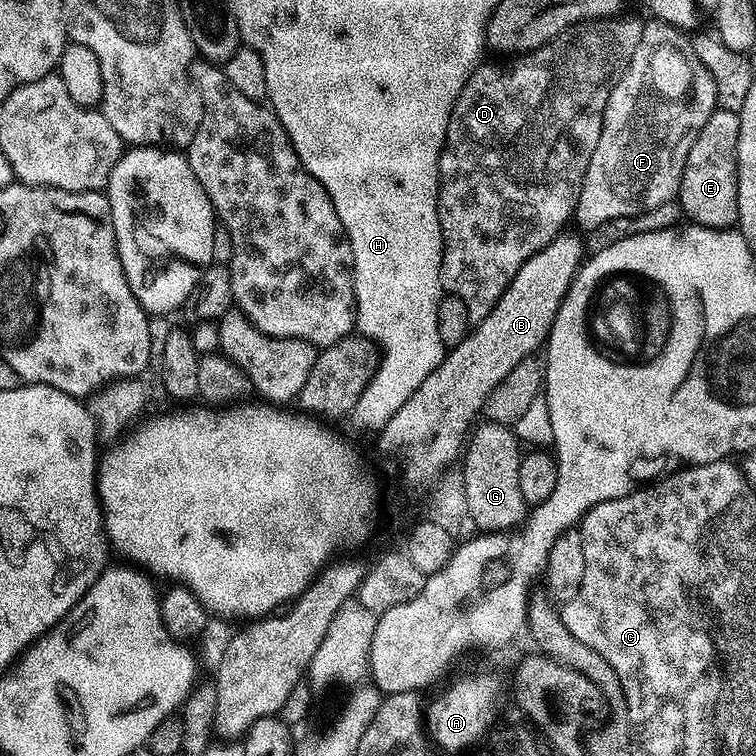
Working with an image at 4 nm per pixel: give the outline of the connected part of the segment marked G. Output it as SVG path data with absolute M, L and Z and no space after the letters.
M480 422L467 437L462 452L465 474L464 507L481 533L506 532L515 529L526 515L522 489L518 486L518 466L522 445L507 424Z

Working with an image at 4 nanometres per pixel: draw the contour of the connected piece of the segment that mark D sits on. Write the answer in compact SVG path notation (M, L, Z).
M616 14L602 20L583 20L582 23L560 32L553 40L542 45L538 50L521 55L509 72L498 72L494 68L477 67L466 82L462 94L452 111L448 127L448 141L444 143L444 153L440 156L440 201L438 202L438 218L442 226L444 239L444 257L440 267L440 286L447 295L462 298L466 306L469 325L475 326L494 310L498 298L510 286L514 274L522 270L522 262L526 258L534 258L542 246L546 246L555 236L565 231L567 220L576 215L576 207L582 194L582 184L586 178L586 170L590 166L590 158L594 158L594 146L598 146L598 134L602 134L606 102L612 93L612 87L630 66L630 58L634 58L634 50L638 50L638 42L642 42L644 24L636 16Z

